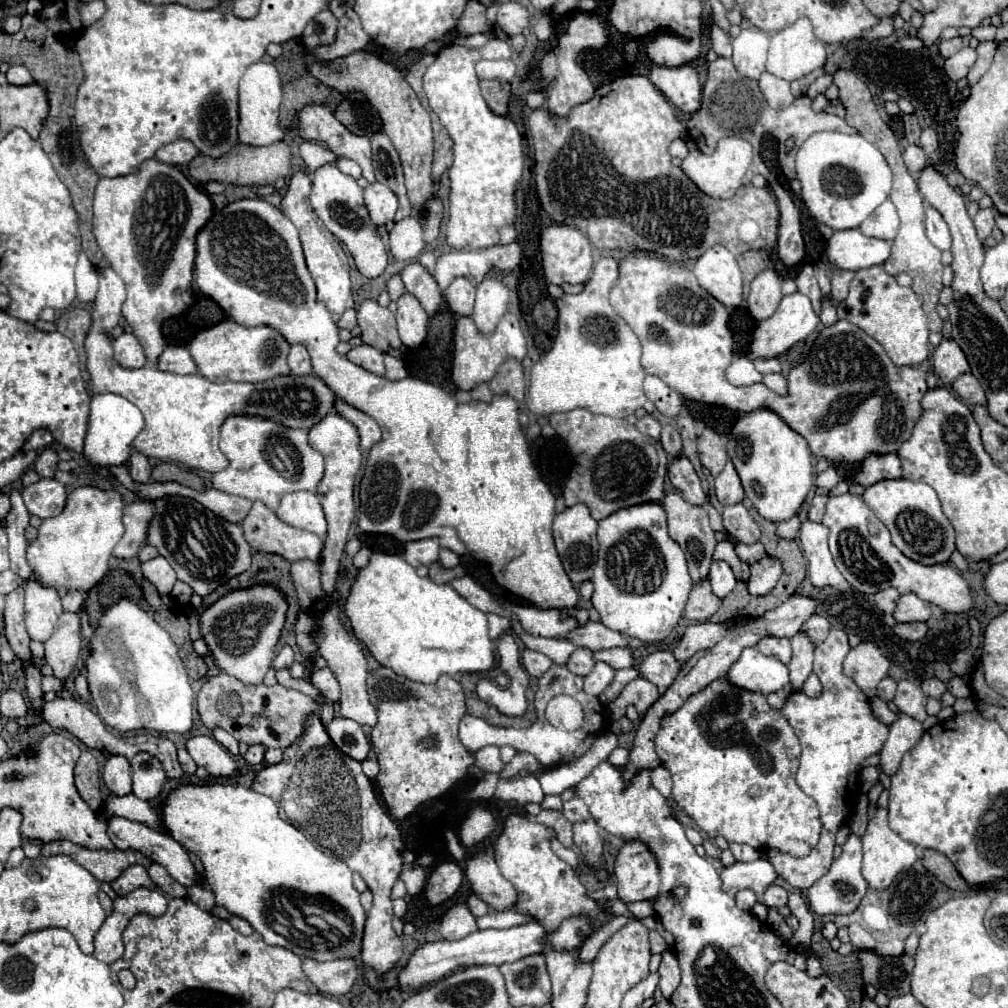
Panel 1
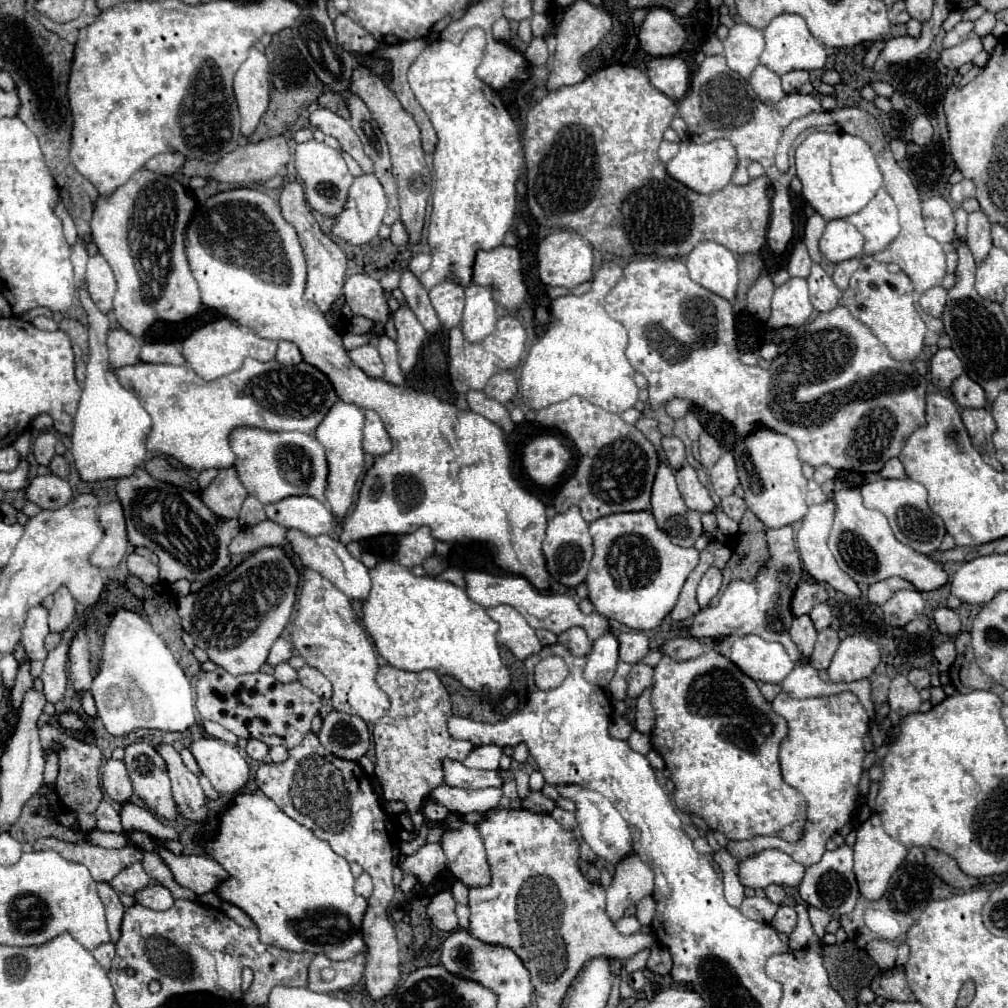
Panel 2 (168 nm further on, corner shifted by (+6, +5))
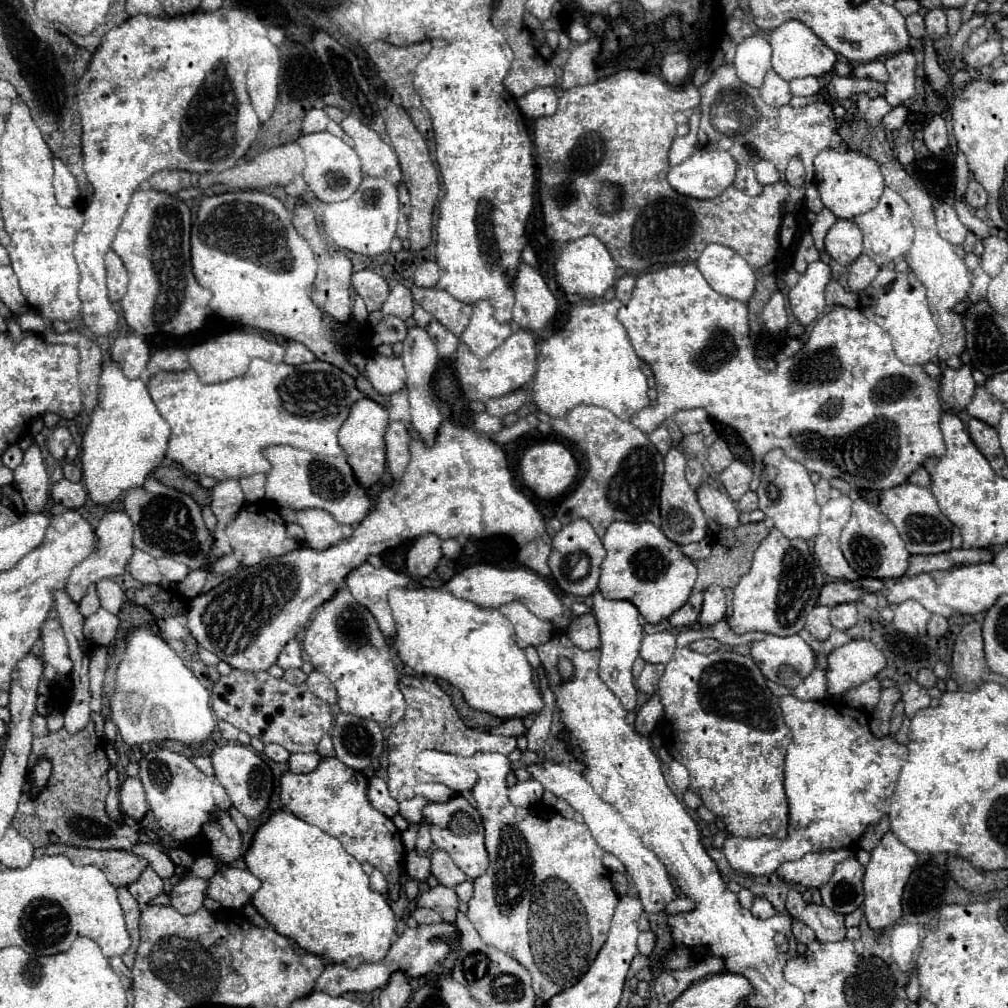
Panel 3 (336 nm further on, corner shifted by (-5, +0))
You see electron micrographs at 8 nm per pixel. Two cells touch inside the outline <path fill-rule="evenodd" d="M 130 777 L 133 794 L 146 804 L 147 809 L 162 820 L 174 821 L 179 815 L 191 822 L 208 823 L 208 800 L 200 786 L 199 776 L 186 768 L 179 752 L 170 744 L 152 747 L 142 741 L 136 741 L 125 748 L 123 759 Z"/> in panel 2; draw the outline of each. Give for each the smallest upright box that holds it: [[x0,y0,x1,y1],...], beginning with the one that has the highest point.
[[123,741,179,821],[157,744,208,823]]

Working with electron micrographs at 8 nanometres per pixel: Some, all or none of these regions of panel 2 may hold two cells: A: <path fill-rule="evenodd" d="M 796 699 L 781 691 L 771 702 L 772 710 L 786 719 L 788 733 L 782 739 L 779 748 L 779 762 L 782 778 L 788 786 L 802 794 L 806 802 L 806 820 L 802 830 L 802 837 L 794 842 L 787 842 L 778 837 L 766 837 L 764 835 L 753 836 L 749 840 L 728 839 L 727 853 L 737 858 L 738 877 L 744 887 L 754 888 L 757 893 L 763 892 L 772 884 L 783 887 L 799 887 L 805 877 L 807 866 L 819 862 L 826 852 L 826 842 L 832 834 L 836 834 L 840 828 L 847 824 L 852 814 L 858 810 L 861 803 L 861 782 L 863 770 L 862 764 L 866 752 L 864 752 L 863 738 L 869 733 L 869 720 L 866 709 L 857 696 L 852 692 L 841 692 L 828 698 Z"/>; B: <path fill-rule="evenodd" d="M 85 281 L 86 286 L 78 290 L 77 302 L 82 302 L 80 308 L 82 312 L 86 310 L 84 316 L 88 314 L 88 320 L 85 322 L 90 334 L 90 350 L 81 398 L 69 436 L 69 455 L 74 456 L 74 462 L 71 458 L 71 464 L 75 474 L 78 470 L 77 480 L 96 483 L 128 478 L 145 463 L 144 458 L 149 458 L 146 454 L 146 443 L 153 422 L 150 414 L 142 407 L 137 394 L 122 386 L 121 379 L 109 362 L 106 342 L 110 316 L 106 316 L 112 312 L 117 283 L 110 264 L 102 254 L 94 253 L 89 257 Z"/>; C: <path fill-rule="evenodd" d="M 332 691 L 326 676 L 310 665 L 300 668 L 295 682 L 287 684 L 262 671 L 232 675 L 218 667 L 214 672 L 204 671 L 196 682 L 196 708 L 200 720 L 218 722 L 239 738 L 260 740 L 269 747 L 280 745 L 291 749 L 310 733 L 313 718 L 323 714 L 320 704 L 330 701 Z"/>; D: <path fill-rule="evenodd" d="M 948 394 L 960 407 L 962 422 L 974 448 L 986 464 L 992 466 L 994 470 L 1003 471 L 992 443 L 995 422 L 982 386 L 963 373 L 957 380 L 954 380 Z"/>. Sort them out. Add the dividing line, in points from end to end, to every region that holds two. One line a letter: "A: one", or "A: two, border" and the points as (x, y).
A: two, border (739, 861), (763, 849), (777, 848), (800, 861), (806, 867)
B: two, border (86, 286), (87, 294), (93, 303), (102, 312), (107, 314)
C: two, border (296, 679), (310, 689), (323, 700)
D: two, border (988, 406), (974, 408), (960, 409)

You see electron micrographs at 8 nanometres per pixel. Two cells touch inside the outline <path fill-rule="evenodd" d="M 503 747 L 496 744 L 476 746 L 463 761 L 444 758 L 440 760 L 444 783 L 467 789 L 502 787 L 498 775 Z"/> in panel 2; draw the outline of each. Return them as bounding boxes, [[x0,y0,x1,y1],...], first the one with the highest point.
[[462,744,503,770],[440,758,502,789]]

